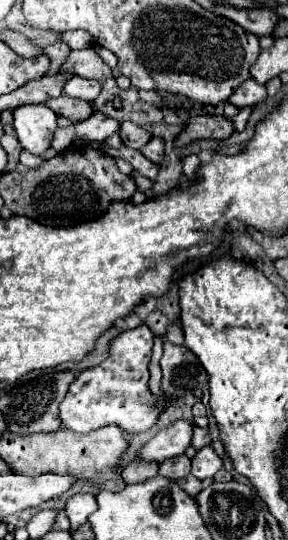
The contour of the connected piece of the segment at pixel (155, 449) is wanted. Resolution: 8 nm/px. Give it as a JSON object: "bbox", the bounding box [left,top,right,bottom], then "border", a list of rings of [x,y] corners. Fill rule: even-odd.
{"bbox":[141,421,193,463],"border":[[[175,421],[169,427],[161,429],[143,449],[141,449],[141,457],[147,461],[157,461],[163,463],[169,457],[177,457],[183,455],[189,447],[191,447],[191,439],[193,439],[193,421]]]}

